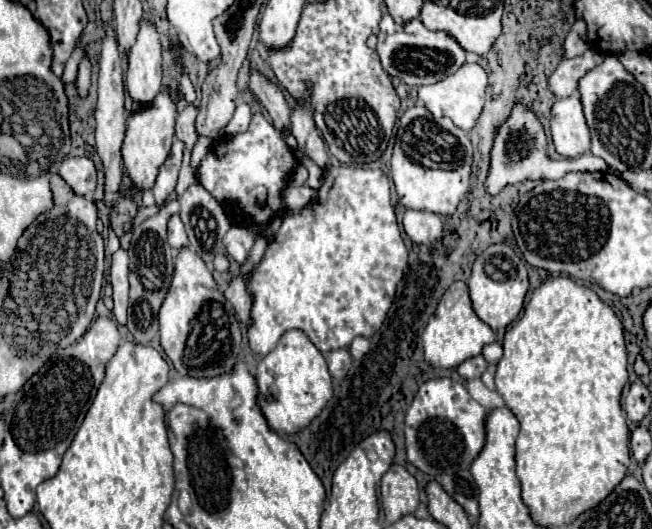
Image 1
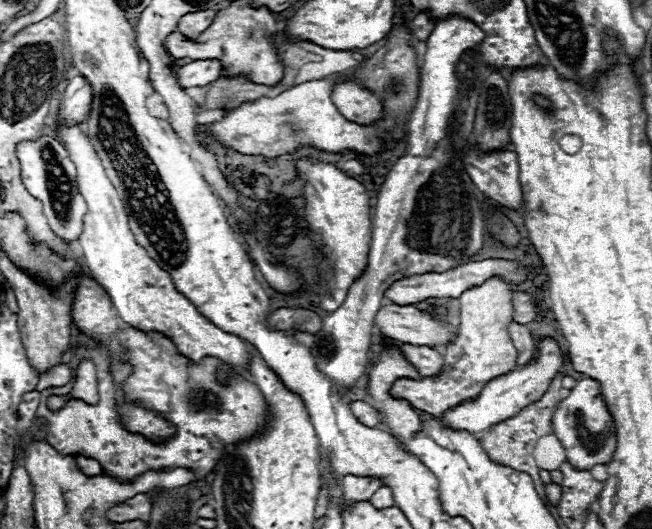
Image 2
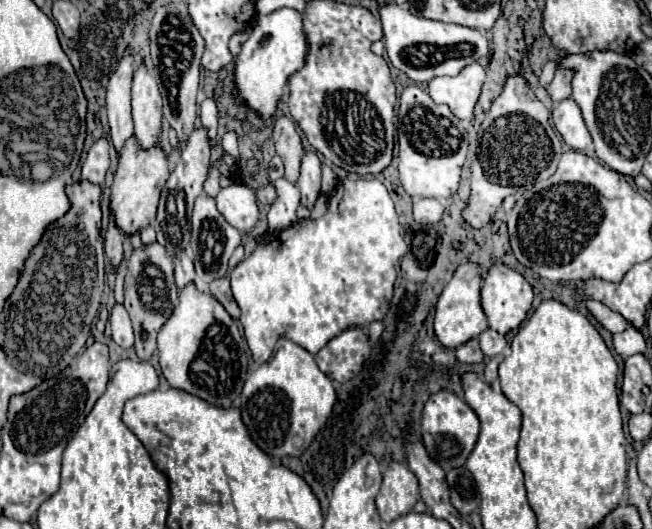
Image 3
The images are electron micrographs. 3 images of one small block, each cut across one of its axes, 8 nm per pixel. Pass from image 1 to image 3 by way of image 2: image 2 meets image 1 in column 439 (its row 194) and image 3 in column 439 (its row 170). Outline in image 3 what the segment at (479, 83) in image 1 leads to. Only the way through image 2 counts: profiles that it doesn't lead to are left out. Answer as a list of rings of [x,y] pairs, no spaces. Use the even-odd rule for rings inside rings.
[[[474,62],[466,66],[458,76],[440,76],[428,82],[428,94],[434,102],[446,104],[460,120],[470,120],[476,100],[484,84],[484,68]]]

